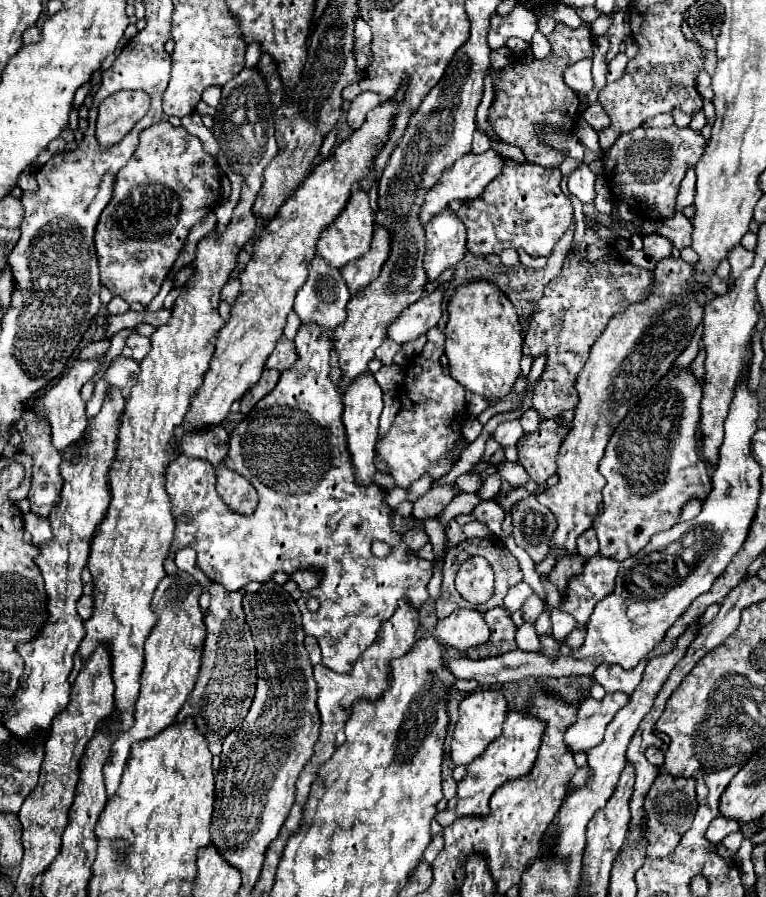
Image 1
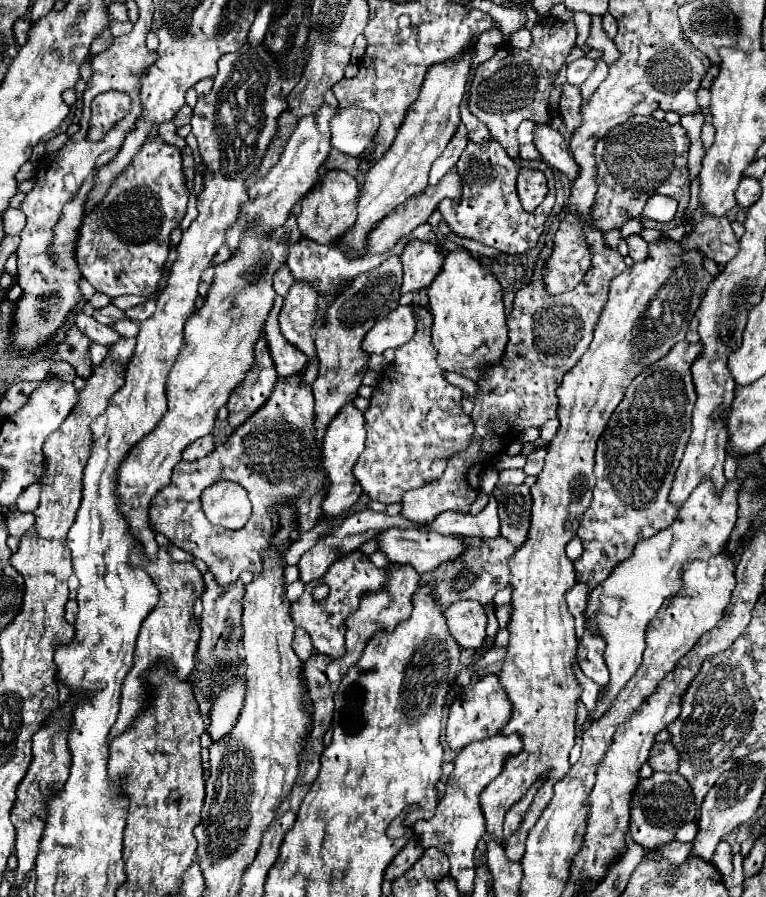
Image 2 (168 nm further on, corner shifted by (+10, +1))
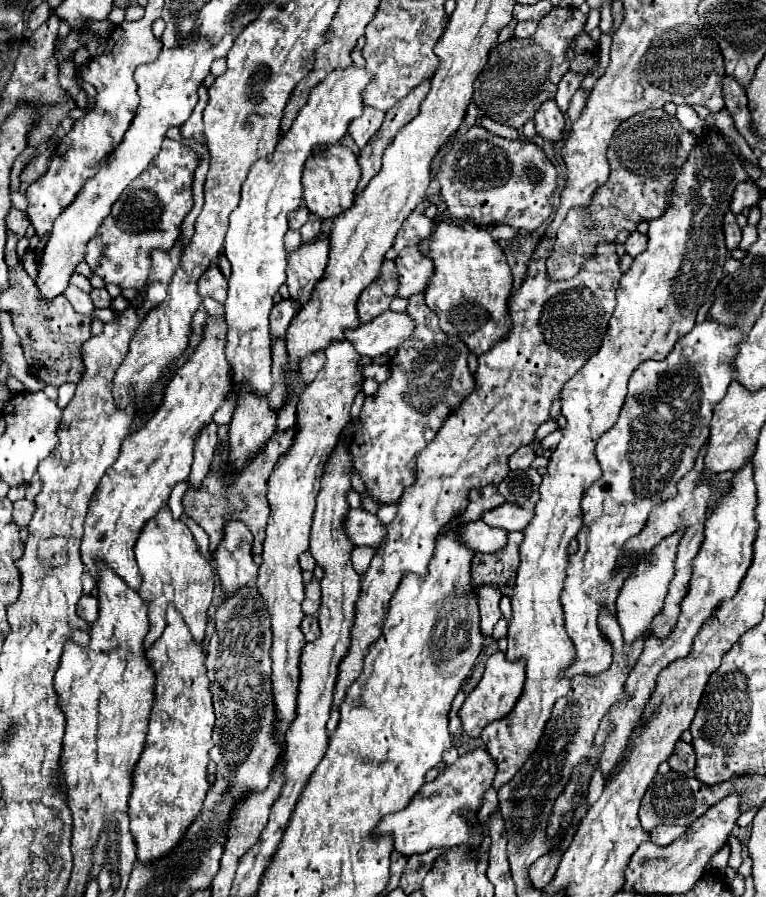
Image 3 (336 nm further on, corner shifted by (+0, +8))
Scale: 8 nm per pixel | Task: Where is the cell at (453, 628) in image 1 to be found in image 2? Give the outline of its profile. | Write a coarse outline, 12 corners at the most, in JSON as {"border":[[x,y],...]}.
{"border":[[458,601],[444,611],[460,647],[484,645],[486,609]]}

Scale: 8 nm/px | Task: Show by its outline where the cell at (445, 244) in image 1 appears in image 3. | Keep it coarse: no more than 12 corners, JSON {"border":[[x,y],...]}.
{"border":[[418,248],[396,256],[398,296],[426,290],[434,262]]}

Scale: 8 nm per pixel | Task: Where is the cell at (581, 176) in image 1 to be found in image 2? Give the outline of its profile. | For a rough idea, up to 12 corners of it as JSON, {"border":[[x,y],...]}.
{"border":[[550,123],[536,125],[534,145],[548,165],[578,175],[566,137]]}

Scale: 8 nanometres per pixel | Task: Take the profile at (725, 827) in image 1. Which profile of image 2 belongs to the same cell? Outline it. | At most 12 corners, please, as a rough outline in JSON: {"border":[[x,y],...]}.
{"border":[[686,823],[674,839],[690,843],[696,837],[696,823]]}

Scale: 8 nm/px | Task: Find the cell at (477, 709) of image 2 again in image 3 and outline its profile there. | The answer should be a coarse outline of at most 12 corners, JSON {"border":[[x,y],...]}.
{"border":[[490,656],[458,712],[464,734],[508,716],[524,688],[522,664]]}

